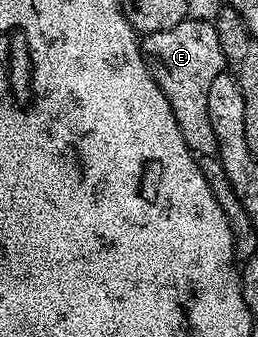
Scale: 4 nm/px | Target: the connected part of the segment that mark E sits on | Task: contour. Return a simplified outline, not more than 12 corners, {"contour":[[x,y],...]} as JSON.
{"contour":[[209,19],[141,37],[142,57],[199,157],[217,153],[208,90],[226,68]]}

